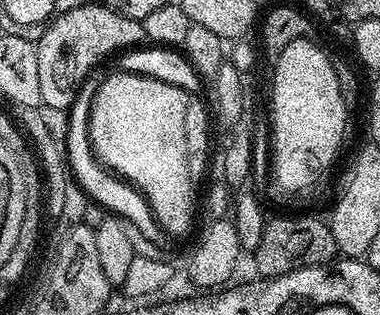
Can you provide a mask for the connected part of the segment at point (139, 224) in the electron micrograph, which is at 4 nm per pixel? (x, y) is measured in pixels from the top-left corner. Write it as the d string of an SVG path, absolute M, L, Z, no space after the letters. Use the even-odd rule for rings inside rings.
M93 75L86 77L77 91L77 98L73 100L73 104L68 110L69 126L65 143L68 170L71 172L72 178L80 185L81 190L89 196L90 202L101 205L106 214L119 217L128 223L132 232L138 238L141 236L147 244L154 245L157 249L165 249L171 244L171 238L155 219L144 195L128 181L121 180L116 173L106 169L96 153L93 152L93 144L89 142L89 112L93 109L92 100L97 93L99 84L98 78L95 78L96 76Z

